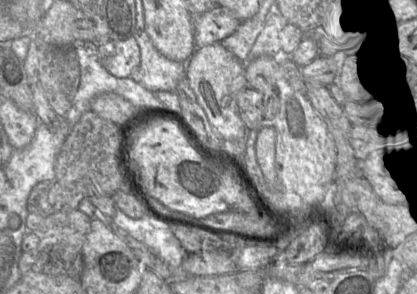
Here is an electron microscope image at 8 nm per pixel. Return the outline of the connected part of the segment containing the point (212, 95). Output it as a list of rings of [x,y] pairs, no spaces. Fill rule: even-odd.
[[[217,42],[195,50],[187,61],[185,76],[214,130],[225,141],[246,139],[247,128],[239,116],[236,101],[237,94],[247,87],[245,62]]]

